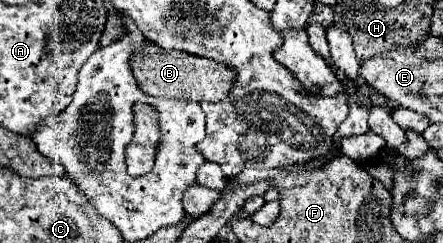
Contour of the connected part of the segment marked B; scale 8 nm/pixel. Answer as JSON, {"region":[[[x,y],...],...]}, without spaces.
{"region":[[[147,43],[137,53],[133,53],[131,69],[133,69],[133,75],[137,77],[137,83],[141,85],[141,91],[149,93],[153,97],[193,99],[197,103],[219,101],[229,93],[229,89],[233,85],[233,73],[225,65],[217,65],[211,59],[195,57],[185,51],[159,49],[153,43]]]}

